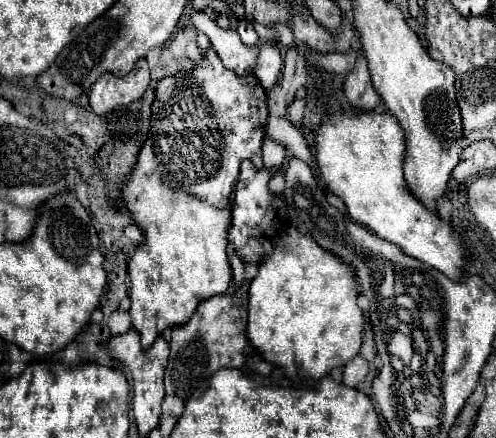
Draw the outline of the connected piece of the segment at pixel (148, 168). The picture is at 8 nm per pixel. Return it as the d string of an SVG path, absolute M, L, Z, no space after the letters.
M212 47L206 51L204 61L190 71L190 75L192 77L176 75L176 77L164 77L162 81L158 81L156 101L154 101L154 107L152 107L152 111L154 111L152 113L152 129L150 129L148 141L144 143L144 149L140 151L136 169L132 171L132 177L128 177L128 185L124 185L126 207L132 213L136 225L146 233L146 241L136 249L134 257L128 263L128 275L130 275L130 281L132 281L132 287L130 287L130 299L132 299L130 317L132 317L132 327L140 333L142 349L150 349L152 343L156 341L156 337L160 337L164 333L164 329L184 325L204 299L210 299L214 295L224 295L230 289L232 269L230 269L228 255L226 255L226 249L228 249L228 225L230 225L230 193L234 189L234 183L236 183L238 171L240 171L240 163L244 159L250 159L254 163L254 167L258 167L258 169L264 167L264 163L262 163L262 139L264 139L268 109L266 109L266 91L262 89L262 85L250 75L238 79L236 73L232 73L230 69L226 69L222 65L220 57L214 53Z

